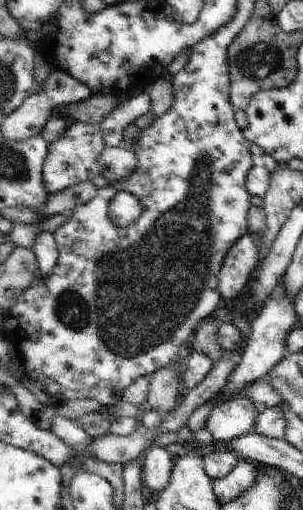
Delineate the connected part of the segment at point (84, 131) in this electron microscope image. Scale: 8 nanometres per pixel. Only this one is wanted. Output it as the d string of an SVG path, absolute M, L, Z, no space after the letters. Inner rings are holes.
M70 119L71 125L56 143L49 145L47 158L43 163L43 180L50 195L82 182L93 182L101 173L99 155L105 148L101 126Z

